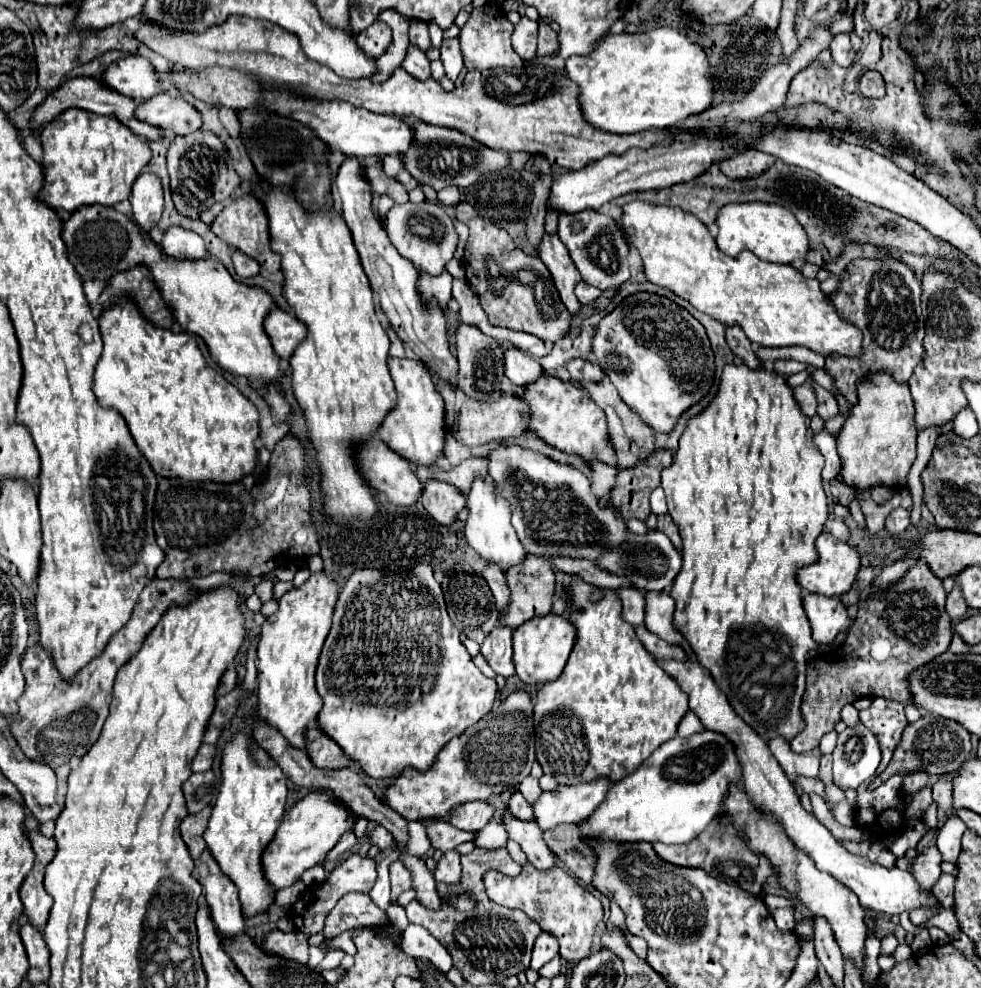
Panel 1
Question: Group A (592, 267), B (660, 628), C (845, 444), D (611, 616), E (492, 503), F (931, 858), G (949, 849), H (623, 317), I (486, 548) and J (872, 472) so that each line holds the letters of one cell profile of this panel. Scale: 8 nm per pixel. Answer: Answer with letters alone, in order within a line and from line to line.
A
B
C J
D
E I
F
G
H

